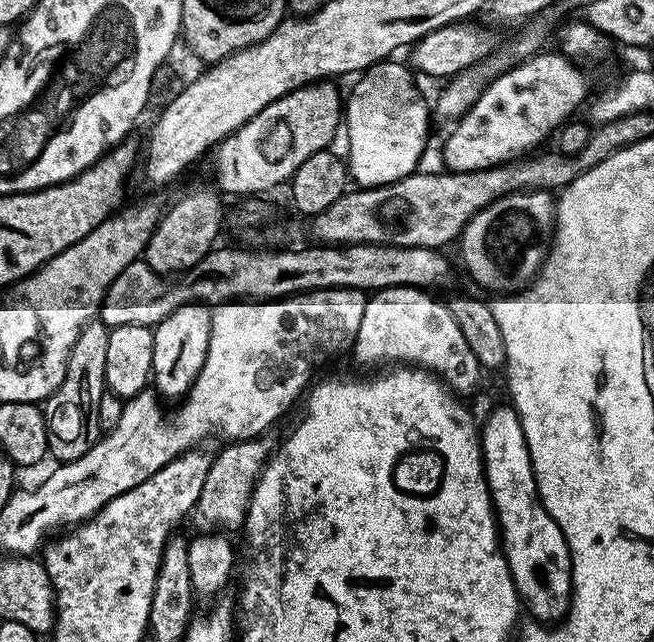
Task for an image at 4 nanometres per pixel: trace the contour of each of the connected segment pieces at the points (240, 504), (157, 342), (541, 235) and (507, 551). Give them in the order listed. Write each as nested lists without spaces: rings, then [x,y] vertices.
[[[253,438],[225,443],[220,453],[212,456],[210,474],[206,474],[206,483],[194,509],[196,524],[200,530],[228,530],[224,528],[243,529],[244,518],[248,513],[248,503],[256,488],[256,479],[268,462],[273,451],[273,441],[268,438]]]
[[[184,304],[168,315],[162,323],[152,328],[154,354],[150,380],[161,397],[183,398],[188,395],[192,383],[196,381],[206,362],[211,329],[212,308],[206,304]]]
[[[511,192],[509,196],[498,198],[490,206],[483,208],[465,226],[458,237],[460,260],[476,284],[481,284],[492,294],[515,294],[528,287],[540,274],[552,247],[552,237],[556,230],[556,205],[553,197],[543,192]]]
[[[505,406],[505,408],[496,408],[489,414],[485,420],[482,420],[482,427],[479,429],[480,447],[484,454],[484,476],[488,480],[488,493],[492,496],[492,509],[496,511],[496,522],[500,529],[500,546],[504,550],[504,557],[510,566],[510,574],[512,581],[516,587],[516,594],[520,597],[521,605],[529,612],[533,621],[539,622],[545,626],[555,625],[557,622],[564,619],[568,615],[568,607],[572,605],[572,555],[568,549],[566,538],[562,534],[562,530],[556,525],[556,520],[550,518],[550,514],[544,509],[543,504],[540,503],[540,491],[536,485],[536,475],[532,469],[530,462],[530,450],[526,446],[526,434],[522,430],[522,422],[520,415],[517,414],[515,408]]]

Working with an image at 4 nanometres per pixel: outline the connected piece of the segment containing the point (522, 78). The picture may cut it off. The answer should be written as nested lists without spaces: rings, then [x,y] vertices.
[[[545,50],[491,80],[468,112],[455,121],[456,129],[449,134],[448,141],[444,144],[443,167],[450,172],[477,172],[483,168],[505,165],[539,149],[536,147],[548,135],[549,139],[573,115],[571,112],[583,102],[584,95],[588,92],[584,76],[576,68],[579,67],[559,51]]]

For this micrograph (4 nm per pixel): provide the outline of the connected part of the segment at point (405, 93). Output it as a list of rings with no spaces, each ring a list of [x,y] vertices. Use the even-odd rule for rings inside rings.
[[[389,58],[383,61],[375,62],[371,64],[367,70],[363,71],[360,75],[360,79],[352,88],[350,96],[346,98],[346,103],[342,108],[342,128],[343,131],[348,131],[348,156],[346,155],[346,167],[348,175],[353,181],[357,180],[357,185],[360,188],[380,188],[384,184],[393,184],[398,182],[402,178],[411,176],[413,172],[417,171],[421,167],[420,159],[424,156],[424,147],[428,144],[428,112],[430,116],[430,104],[420,97],[420,92],[416,88],[412,76],[414,77],[413,71],[405,64],[405,66],[396,62],[396,59]]]

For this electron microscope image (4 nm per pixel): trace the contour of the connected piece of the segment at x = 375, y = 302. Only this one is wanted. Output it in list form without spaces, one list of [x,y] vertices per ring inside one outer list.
[[[381,288],[373,291],[366,302],[366,314],[362,314],[362,326],[354,345],[356,360],[360,364],[384,364],[380,366],[415,366],[442,377],[443,381],[458,396],[472,393],[480,384],[484,370],[467,345],[454,316],[447,305],[432,300],[427,291],[419,288]]]

